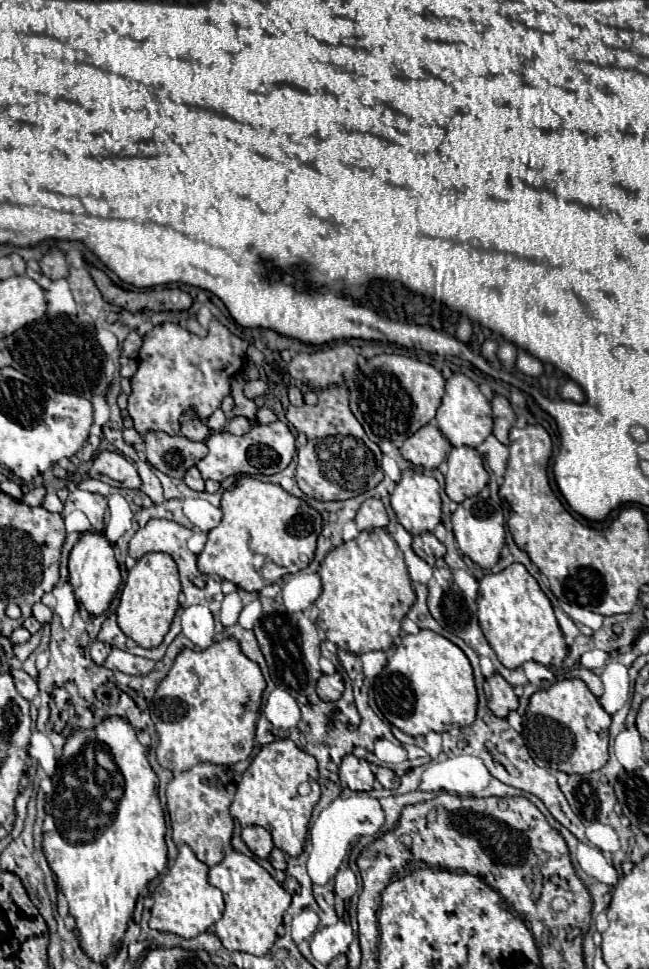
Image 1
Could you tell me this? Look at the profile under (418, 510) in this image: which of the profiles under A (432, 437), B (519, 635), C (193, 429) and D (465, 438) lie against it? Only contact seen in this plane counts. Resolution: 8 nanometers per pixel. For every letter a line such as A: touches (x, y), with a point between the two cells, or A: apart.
A: touches (420, 469)
B: apart
C: apart
D: apart

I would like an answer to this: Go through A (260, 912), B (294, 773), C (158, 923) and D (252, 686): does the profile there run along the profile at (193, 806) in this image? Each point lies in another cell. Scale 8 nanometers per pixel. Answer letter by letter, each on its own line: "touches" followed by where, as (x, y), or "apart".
A: touches (221, 859)
B: touches (231, 802)
C: touches (195, 854)
D: touches (202, 762)

